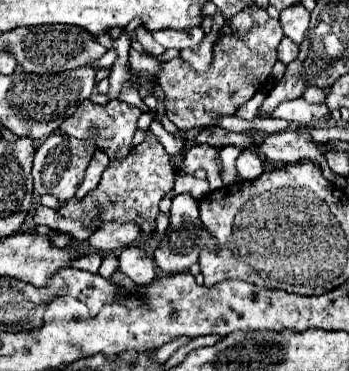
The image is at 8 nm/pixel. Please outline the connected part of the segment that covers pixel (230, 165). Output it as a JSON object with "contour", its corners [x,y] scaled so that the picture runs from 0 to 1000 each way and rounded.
{"contour":[[[676,394],[659,399],[659,415],[630,415],[636,431],[636,485],[642,496],[676,491],[676,426],[688,420],[688,404]]]}

